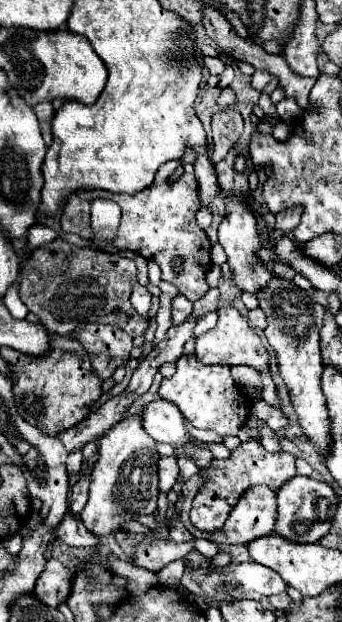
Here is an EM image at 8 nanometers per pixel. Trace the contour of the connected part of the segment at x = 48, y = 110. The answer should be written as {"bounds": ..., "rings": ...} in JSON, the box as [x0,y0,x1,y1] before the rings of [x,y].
{"bounds":[34,101,54,145],"rings":[[[44,101],[34,107],[34,113],[38,115],[40,127],[42,127],[42,137],[50,145],[52,143],[52,117],[54,117],[54,107],[50,101]]]}

